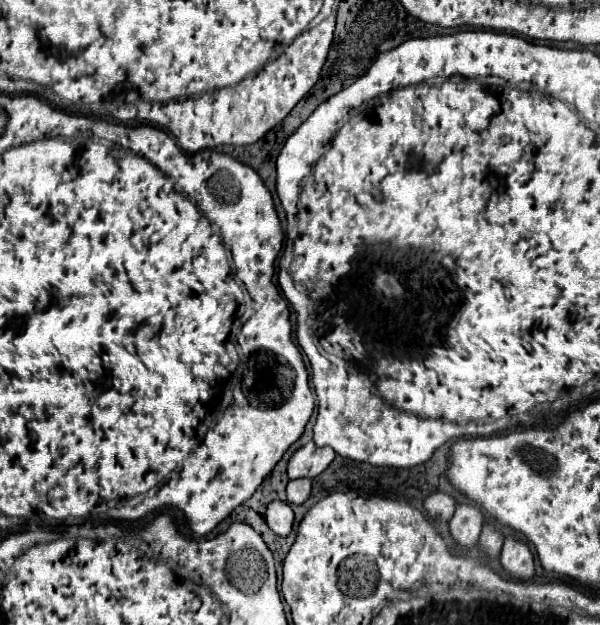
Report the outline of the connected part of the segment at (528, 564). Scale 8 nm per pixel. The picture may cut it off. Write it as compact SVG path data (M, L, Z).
M508 536L504 540L502 552L500 552L500 562L502 562L504 570L508 574L512 574L514 578L530 580L534 576L534 556L532 556L530 548L512 536Z

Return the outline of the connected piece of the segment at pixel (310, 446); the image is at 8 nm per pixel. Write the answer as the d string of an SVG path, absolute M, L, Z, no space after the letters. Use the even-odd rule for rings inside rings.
M312 440L298 448L292 458L288 460L288 478L314 478L320 472L328 468L328 464L334 460L334 450L324 446L318 448Z

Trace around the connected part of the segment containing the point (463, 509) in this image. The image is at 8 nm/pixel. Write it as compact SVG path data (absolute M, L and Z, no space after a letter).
M458 504L450 520L450 534L458 544L472 546L478 542L482 524L484 524L484 514L480 512L480 508L472 504Z

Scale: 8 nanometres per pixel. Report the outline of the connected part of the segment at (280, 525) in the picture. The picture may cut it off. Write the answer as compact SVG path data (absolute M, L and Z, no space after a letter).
M272 500L266 508L266 522L270 526L270 530L278 536L288 536L292 530L292 522L294 522L294 512L286 502L280 500Z

